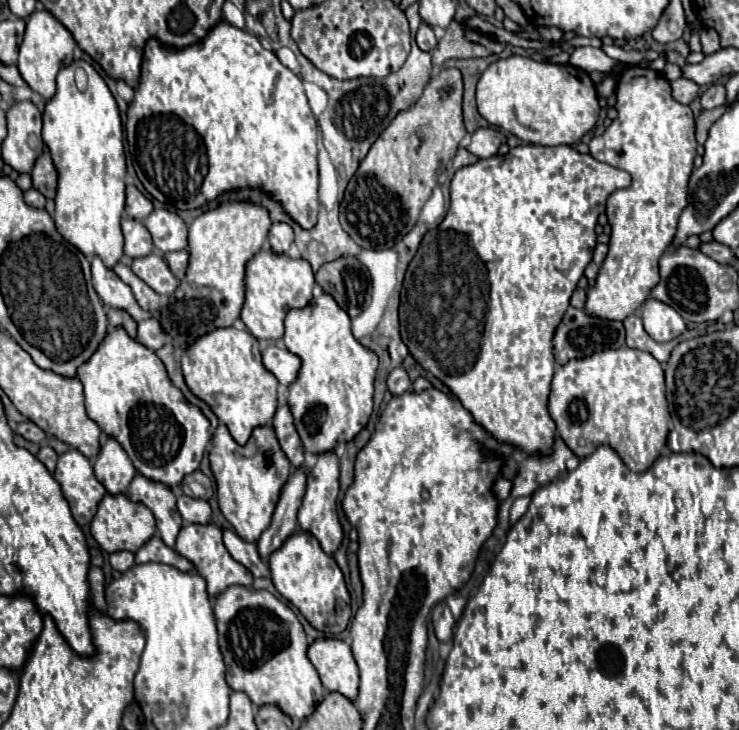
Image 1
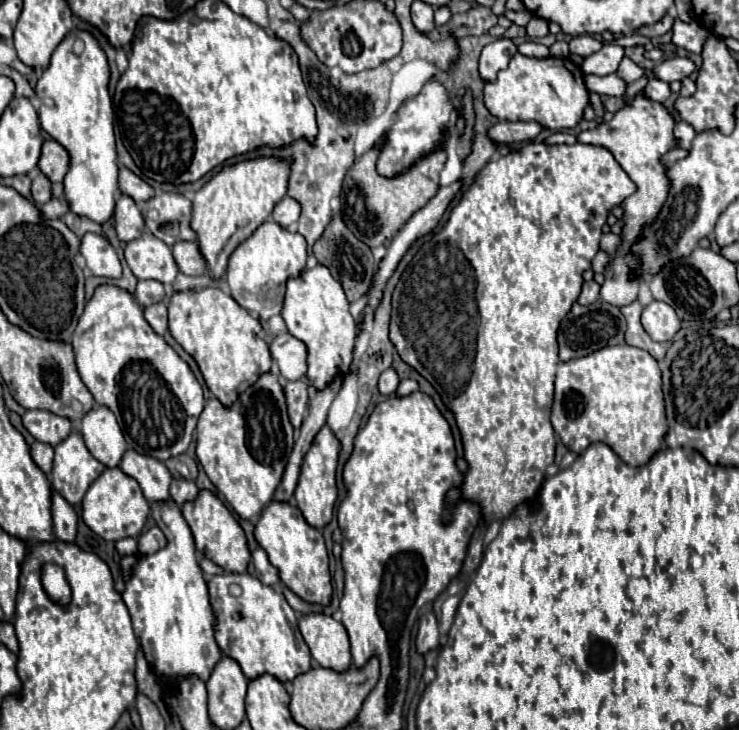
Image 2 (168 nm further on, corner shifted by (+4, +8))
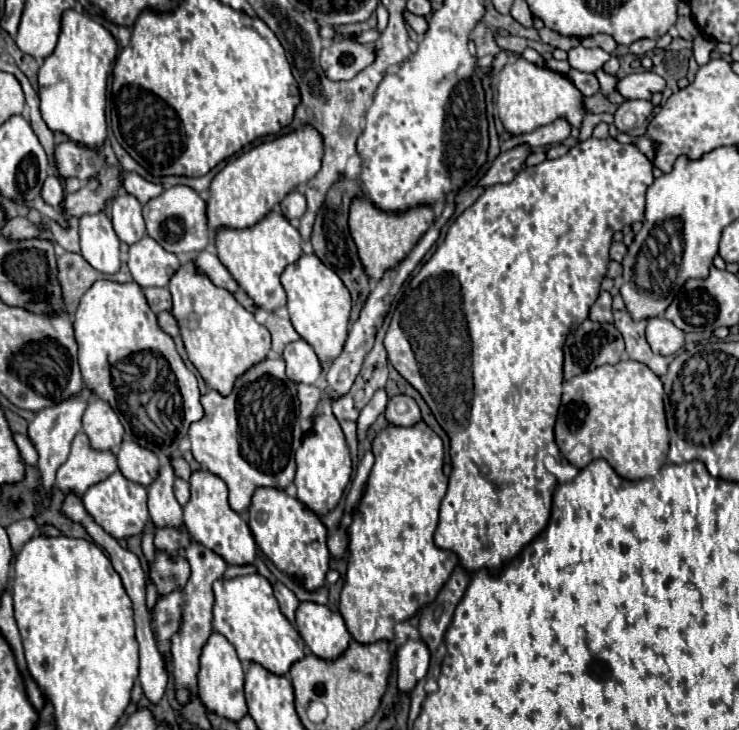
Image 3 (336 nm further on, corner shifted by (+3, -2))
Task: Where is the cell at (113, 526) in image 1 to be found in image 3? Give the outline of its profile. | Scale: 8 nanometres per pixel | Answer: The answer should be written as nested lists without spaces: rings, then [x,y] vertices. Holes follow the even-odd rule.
[[[115,471],[111,477],[97,483],[95,487],[89,487],[87,493],[83,495],[83,505],[87,513],[95,519],[95,523],[101,525],[115,539],[127,539],[133,535],[141,535],[149,521],[147,489],[137,483],[127,481],[119,471]]]

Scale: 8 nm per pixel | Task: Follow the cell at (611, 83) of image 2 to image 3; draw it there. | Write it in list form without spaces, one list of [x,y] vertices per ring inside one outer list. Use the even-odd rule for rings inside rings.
[[[571,69],[571,71],[567,73],[567,77],[573,81],[573,85],[575,85],[585,97],[591,97],[591,95],[595,95],[595,93],[599,91],[599,81],[597,81],[595,75],[591,75],[591,73],[581,73],[581,71]]]

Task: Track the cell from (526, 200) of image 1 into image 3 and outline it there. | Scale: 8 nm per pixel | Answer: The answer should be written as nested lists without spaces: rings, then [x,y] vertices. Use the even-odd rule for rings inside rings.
[[[613,137],[607,139],[587,139],[569,149],[559,159],[547,159],[535,167],[525,167],[517,177],[507,185],[495,185],[483,191],[483,195],[465,209],[449,227],[445,241],[435,249],[433,257],[421,267],[421,271],[409,281],[403,291],[403,297],[393,311],[391,325],[385,335],[385,349],[389,353],[391,365],[421,393],[421,397],[431,407],[437,423],[447,431],[451,439],[451,463],[453,473],[449,477],[447,493],[441,501],[439,525],[435,531],[435,545],[457,553],[461,565],[473,573],[479,569],[489,569],[491,573],[499,571],[509,563],[525,545],[529,545],[547,525],[551,515],[551,495],[557,485],[557,479],[545,469],[543,459],[547,455],[561,459],[559,447],[553,439],[553,425],[561,401],[561,383],[563,383],[563,343],[565,337],[589,315],[591,303],[599,295],[599,283],[607,273],[609,263],[609,245],[615,231],[629,227],[635,221],[643,219],[645,211],[645,193],[653,183],[653,165],[649,159],[633,145],[623,145]]]

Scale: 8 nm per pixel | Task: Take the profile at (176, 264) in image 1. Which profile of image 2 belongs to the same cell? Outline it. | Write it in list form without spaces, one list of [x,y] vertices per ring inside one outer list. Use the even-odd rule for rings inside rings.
[[[180,241],[172,247],[174,251],[174,259],[180,267],[180,271],[184,275],[206,275],[206,259],[202,257],[202,253],[198,253],[198,243],[196,241]]]

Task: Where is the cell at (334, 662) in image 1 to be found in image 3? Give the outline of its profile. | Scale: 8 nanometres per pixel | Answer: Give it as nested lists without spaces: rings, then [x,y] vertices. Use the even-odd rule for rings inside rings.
[[[301,603],[297,609],[297,629],[309,651],[325,661],[339,659],[351,643],[341,615],[331,613],[325,605]]]

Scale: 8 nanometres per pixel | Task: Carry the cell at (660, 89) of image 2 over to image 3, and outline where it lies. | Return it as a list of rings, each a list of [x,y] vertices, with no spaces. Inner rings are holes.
[[[625,101],[617,111],[615,111],[615,125],[619,131],[629,133],[631,129],[643,125],[647,117],[653,115],[653,103],[651,101]]]

